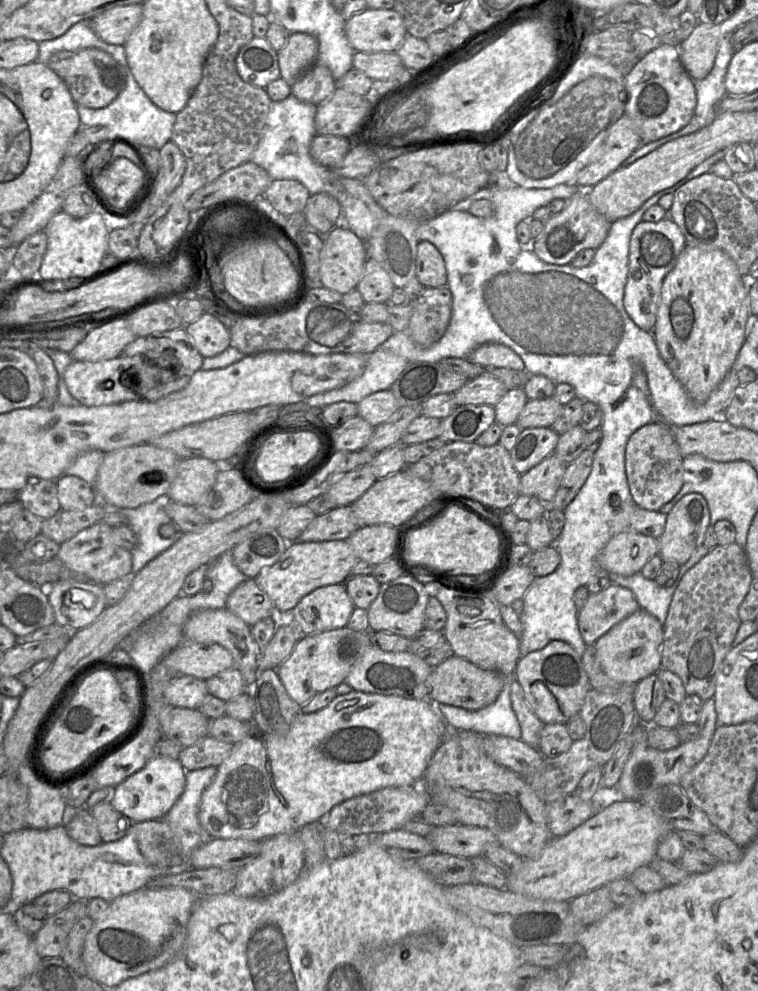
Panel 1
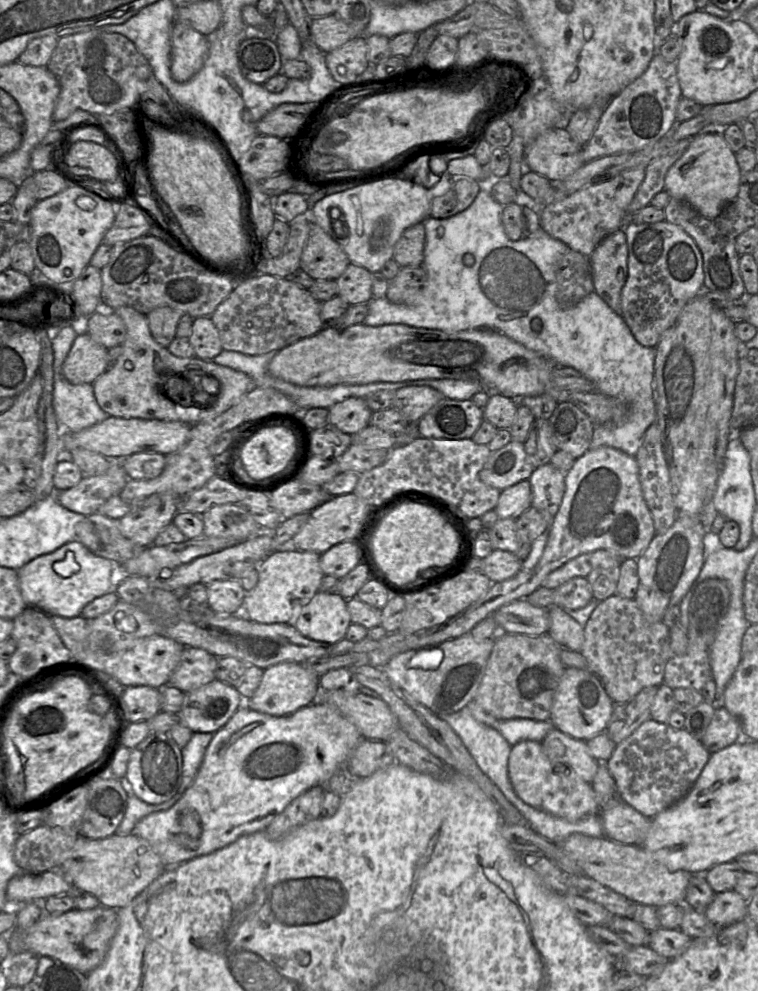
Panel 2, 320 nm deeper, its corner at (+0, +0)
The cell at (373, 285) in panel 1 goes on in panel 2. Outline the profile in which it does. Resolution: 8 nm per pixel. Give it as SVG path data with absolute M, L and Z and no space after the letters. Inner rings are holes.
M350 263L336 283L338 296L349 305L368 303L373 299L372 273L364 267Z

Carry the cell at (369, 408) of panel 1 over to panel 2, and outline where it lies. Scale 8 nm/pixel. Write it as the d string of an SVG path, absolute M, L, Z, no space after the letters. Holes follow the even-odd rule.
M350 397L328 409L328 423L342 432L354 436L370 424L373 411L365 398Z

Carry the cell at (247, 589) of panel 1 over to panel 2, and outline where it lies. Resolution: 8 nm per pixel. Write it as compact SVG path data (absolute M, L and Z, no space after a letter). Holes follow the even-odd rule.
M238 580L214 581L207 586L207 606L215 614L238 615L242 612L245 591Z

